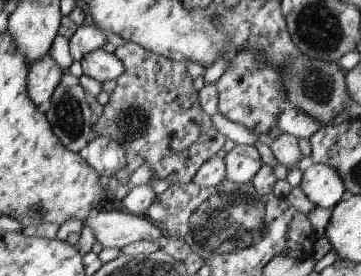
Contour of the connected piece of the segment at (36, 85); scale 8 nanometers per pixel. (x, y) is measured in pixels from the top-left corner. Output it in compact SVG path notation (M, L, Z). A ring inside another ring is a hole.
M49 54L29 65L26 76L26 94L40 112L45 112L50 96L60 82L60 76L62 76L62 69Z

